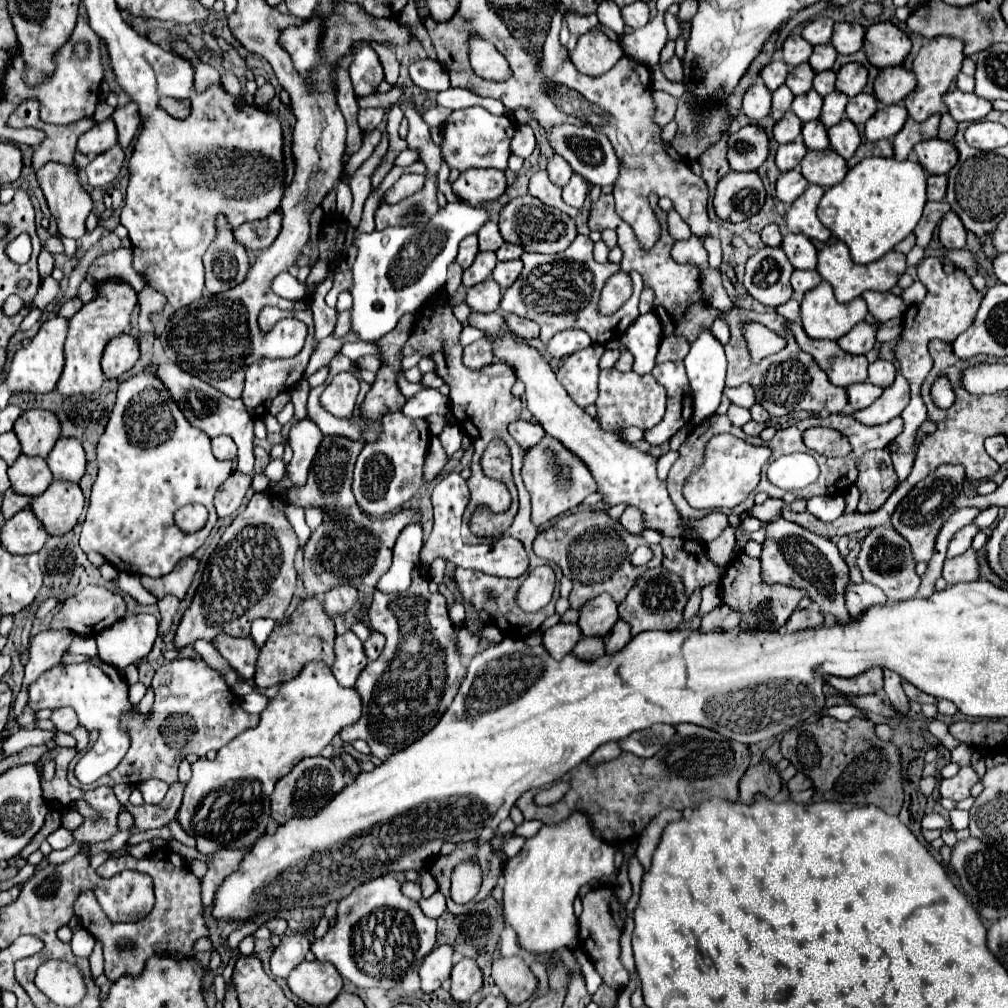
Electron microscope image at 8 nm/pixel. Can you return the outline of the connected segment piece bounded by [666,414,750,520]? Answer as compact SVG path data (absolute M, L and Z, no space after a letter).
M710 416L704 422L700 422L698 426L694 426L694 430L690 432L690 436L686 438L686 442L680 446L680 458L674 462L670 474L668 474L668 492L672 502L678 506L682 518L700 518L706 514L706 510L694 510L692 506L688 506L688 502L682 496L682 484L686 482L686 478L690 476L690 472L698 466L698 462L702 460L702 452L708 444L708 440L720 432L728 432L740 440L750 442L750 436L746 436L742 432L742 428L730 424L728 416Z

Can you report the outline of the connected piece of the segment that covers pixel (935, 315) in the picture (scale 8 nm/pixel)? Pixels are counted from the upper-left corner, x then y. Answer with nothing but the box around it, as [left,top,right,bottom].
[892,258,982,484]

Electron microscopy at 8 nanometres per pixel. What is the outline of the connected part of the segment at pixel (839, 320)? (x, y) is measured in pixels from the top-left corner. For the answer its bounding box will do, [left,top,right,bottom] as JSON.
[800,282,868,340]

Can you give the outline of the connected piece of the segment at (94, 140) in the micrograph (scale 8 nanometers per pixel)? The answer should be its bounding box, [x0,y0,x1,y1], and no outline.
[78,118,116,156]

